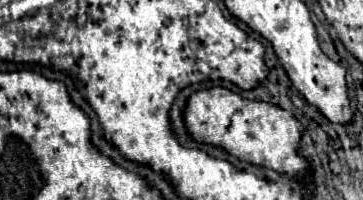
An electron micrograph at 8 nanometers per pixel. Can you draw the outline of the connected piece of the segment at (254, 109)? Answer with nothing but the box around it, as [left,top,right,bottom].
[184,88,308,178]

